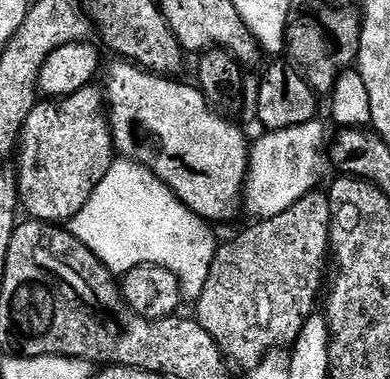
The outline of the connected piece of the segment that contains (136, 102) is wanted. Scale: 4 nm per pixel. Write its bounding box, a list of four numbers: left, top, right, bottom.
[104,60,251,220]

